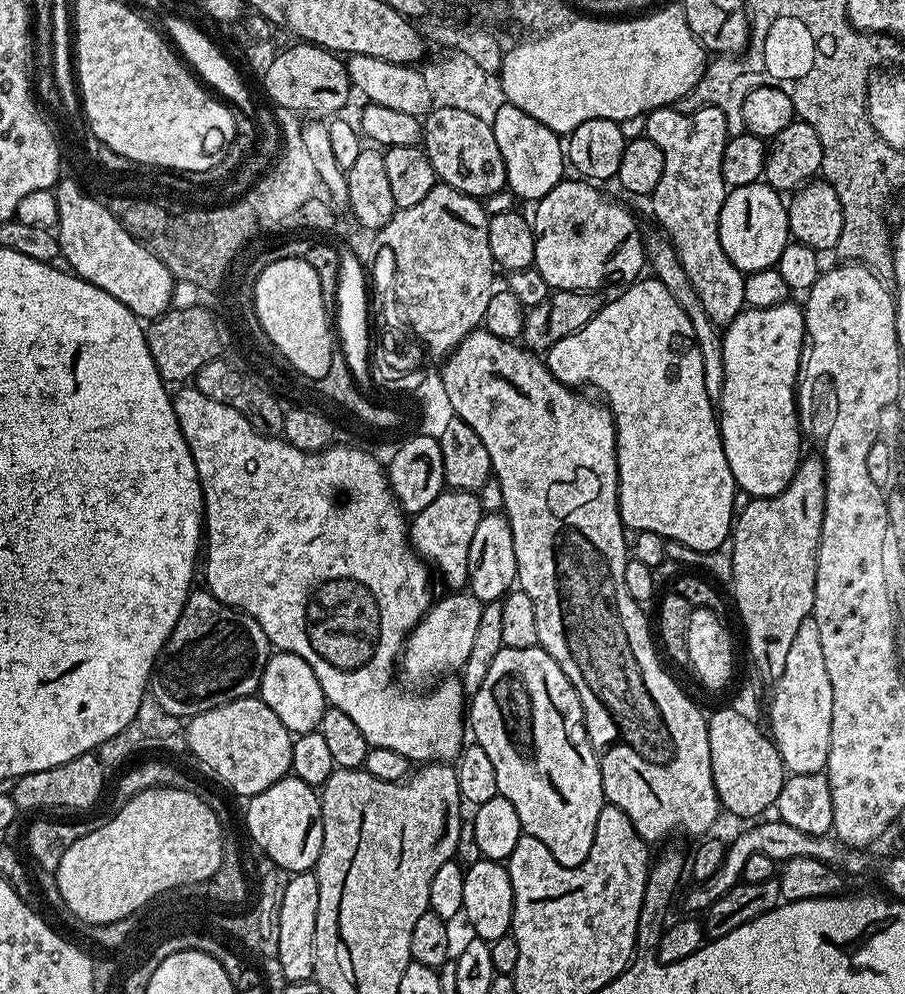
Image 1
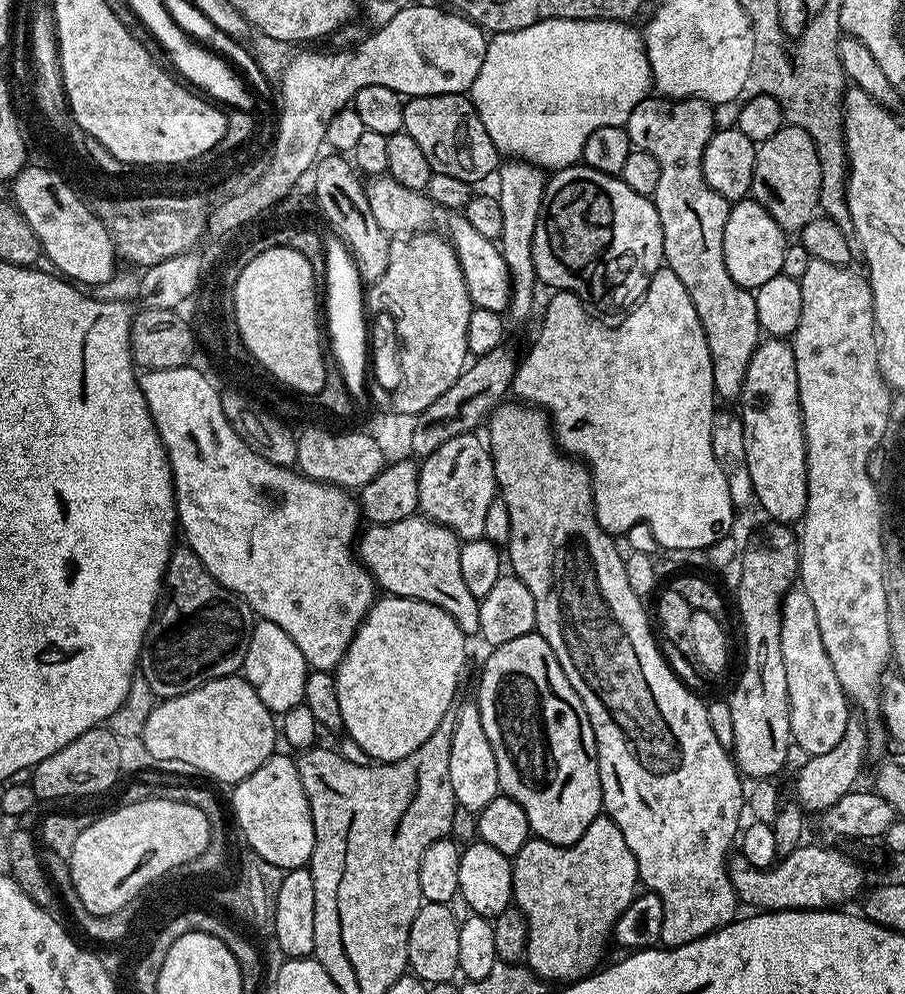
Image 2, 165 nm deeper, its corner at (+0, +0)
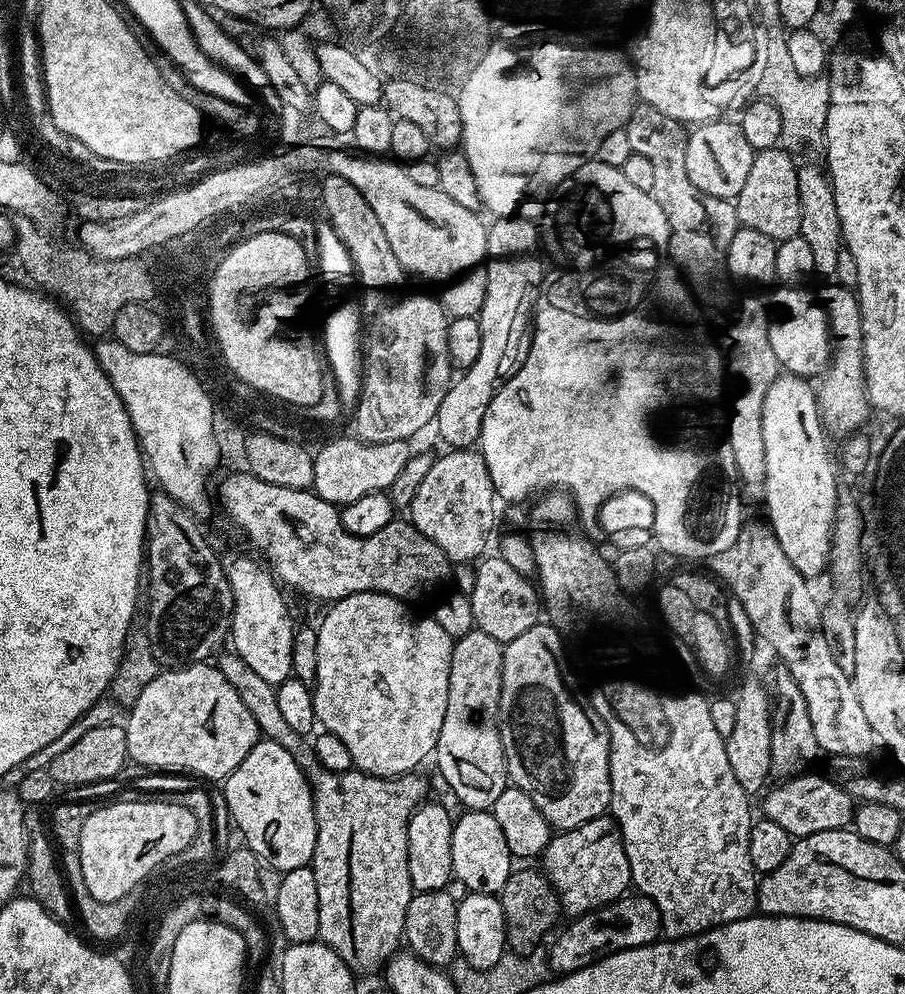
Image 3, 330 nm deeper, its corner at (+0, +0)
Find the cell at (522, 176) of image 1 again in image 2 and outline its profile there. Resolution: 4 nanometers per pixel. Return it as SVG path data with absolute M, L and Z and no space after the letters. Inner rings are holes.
M509 159L498 168L500 189L494 192L502 206L502 234L498 245L502 258L509 267L510 282L512 283L512 298L507 307L507 315L516 320L524 320L532 312L532 303L536 300L538 281L534 270L532 247L534 246L534 230L538 226L538 218L544 201L544 186L546 183L545 169L529 164L526 160Z

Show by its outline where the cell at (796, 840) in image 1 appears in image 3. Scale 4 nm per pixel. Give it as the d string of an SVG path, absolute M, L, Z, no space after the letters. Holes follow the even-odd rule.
M625 894L592 912L569 919L564 929L555 933L556 941L547 949L549 969L556 974L576 972L602 956L625 952L627 948L641 948L661 939L660 911L650 898L639 894ZM561 931L561 932L560 932ZM560 932L560 933L559 933Z

